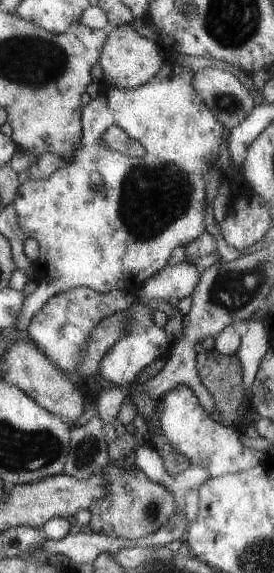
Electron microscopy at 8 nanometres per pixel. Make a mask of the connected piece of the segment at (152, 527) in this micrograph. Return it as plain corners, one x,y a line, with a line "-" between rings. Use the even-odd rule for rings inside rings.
110,460
104,466
102,474
104,474
108,494
98,502
92,502
87,508
90,512
87,525
92,533
136,540
156,532
174,514
172,494
162,484
150,482
136,465
132,468
122,468
118,462

